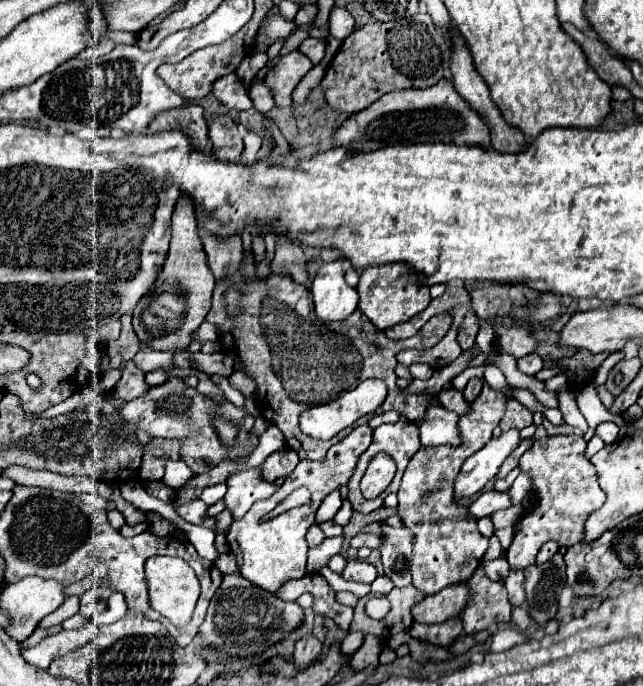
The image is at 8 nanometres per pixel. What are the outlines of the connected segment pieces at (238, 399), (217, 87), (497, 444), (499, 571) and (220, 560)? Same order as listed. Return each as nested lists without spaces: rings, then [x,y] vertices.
[[[212,375],[210,379],[215,383],[219,384],[220,388],[224,392],[225,398],[235,404],[238,407],[242,407],[245,402],[245,397],[236,389],[230,386],[227,378],[219,375]]]
[[[228,74],[228,76],[222,76],[222,80],[216,80],[216,84],[212,84],[212,94],[228,108],[234,108],[234,110],[252,108],[252,100],[236,74]]]
[[[512,428],[508,432],[502,432],[498,438],[492,438],[482,450],[470,456],[460,470],[460,476],[456,478],[456,498],[468,498],[480,492],[498,474],[502,462],[518,446],[518,442],[520,430]]]
[[[496,558],[496,560],[484,560],[482,562],[482,570],[490,580],[498,580],[500,582],[500,580],[504,580],[508,576],[510,566],[508,566],[508,562],[504,558]]]
[[[220,554],[220,556],[216,558],[216,562],[214,562],[214,564],[218,566],[218,570],[220,570],[222,574],[238,572],[238,566],[236,566],[236,560],[234,560],[234,556],[232,556],[232,554]]]

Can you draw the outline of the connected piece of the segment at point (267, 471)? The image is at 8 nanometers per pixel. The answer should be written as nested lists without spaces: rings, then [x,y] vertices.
[[[284,446],[284,448],[276,450],[274,454],[270,454],[264,460],[264,464],[262,464],[262,478],[268,480],[268,482],[274,482],[276,478],[284,478],[296,468],[298,462],[300,462],[298,454],[292,448]]]

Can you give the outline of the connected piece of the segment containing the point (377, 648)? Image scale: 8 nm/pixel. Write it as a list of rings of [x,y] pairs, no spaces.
[[[366,636],[364,644],[352,654],[350,666],[356,670],[362,670],[366,666],[378,666],[378,656],[384,648],[382,640],[376,640],[376,636]]]

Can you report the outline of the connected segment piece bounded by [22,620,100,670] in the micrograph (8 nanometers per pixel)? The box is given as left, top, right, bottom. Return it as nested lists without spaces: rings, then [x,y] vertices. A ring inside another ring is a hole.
[[[90,620],[90,622],[84,622],[76,630],[62,630],[58,634],[46,636],[38,646],[24,650],[22,656],[26,662],[30,662],[42,670],[48,670],[48,666],[52,664],[54,658],[64,656],[64,654],[84,646],[92,638],[96,638],[98,628],[100,628],[100,624],[96,620]]]

